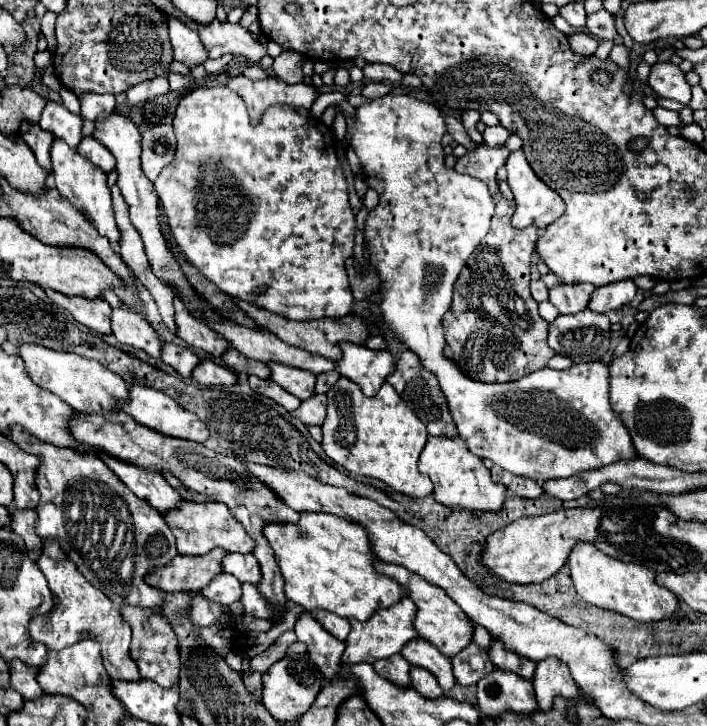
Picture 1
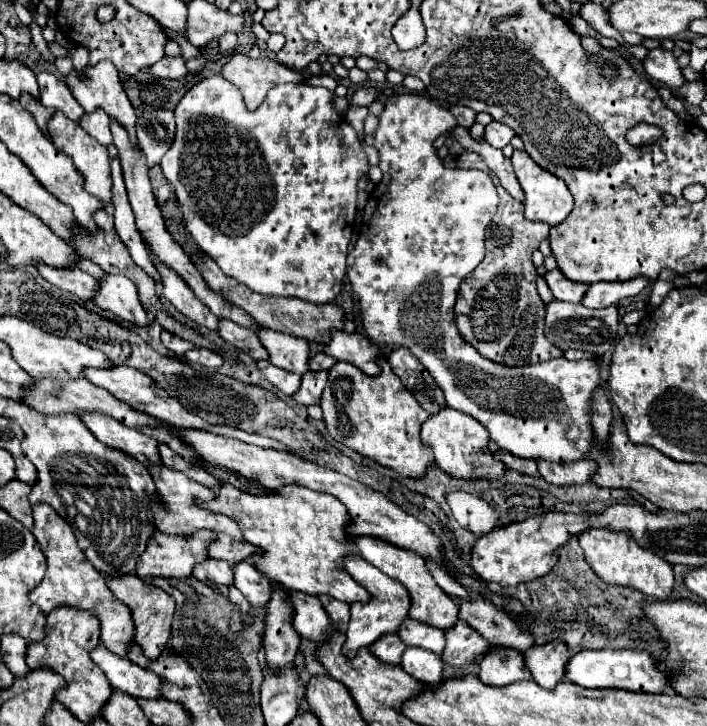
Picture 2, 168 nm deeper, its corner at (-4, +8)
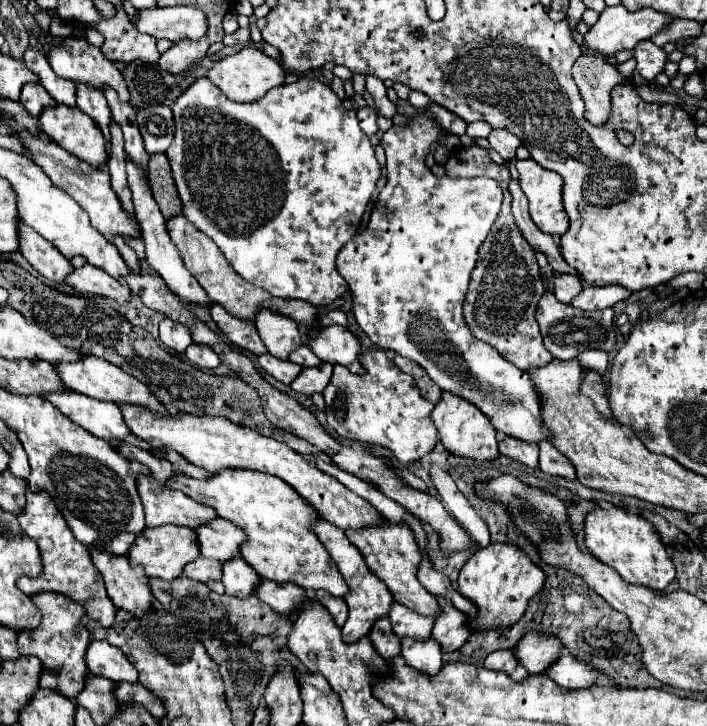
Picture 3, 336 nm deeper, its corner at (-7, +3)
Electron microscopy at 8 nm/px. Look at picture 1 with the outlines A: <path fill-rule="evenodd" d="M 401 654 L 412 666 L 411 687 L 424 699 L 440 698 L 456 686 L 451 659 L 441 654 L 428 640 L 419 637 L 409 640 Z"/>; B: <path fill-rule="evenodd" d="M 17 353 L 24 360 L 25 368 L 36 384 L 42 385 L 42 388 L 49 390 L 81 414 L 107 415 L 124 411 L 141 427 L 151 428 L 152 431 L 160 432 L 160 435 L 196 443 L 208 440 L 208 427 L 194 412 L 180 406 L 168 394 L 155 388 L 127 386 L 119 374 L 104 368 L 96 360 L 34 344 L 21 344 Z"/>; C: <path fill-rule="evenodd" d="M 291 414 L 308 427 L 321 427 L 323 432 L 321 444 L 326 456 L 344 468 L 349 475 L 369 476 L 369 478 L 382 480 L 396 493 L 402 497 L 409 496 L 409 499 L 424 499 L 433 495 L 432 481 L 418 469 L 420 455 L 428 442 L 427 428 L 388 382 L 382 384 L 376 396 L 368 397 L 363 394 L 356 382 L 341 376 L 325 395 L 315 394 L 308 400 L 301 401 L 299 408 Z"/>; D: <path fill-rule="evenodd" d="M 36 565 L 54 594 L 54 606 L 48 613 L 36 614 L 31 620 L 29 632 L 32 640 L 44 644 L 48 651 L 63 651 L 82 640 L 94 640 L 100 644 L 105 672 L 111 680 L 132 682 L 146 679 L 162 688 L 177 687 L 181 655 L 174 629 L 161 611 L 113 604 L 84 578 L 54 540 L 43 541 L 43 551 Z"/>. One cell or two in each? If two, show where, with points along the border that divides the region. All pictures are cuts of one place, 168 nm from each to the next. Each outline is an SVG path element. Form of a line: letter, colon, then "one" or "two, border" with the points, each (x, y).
A: two, border (412, 666), (415, 665), (427, 670), (445, 692)
B: two, border (129, 387), (128, 399), (120, 405), (121, 410)
C: two, border (325, 394), (326, 414), (321, 426)
D: two, border (121, 607), (121, 615), (131, 629), (128, 655), (135, 663), (141, 678)

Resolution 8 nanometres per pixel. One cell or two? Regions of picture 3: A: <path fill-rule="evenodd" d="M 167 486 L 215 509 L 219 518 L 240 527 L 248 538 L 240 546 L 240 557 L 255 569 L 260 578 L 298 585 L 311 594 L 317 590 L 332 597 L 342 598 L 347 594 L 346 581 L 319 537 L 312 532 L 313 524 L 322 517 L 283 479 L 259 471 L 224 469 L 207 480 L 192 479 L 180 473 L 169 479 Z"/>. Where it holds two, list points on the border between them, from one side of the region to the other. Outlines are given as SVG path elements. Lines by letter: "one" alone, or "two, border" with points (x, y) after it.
A: one

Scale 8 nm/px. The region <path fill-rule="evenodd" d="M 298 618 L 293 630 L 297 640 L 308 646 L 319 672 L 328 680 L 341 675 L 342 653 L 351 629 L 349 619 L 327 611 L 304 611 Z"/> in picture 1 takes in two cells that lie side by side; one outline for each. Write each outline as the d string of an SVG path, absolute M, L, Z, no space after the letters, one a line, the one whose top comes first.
M304 611L295 623L294 632L299 642L308 646L307 652L313 664L319 672L328 680L332 680L341 675L342 653L345 649L345 641L340 641L321 628L311 613Z
M312 611L311 615L313 615L317 623L321 624L321 628L324 628L329 634L335 636L337 640L346 641L346 637L351 629L349 619L327 611Z

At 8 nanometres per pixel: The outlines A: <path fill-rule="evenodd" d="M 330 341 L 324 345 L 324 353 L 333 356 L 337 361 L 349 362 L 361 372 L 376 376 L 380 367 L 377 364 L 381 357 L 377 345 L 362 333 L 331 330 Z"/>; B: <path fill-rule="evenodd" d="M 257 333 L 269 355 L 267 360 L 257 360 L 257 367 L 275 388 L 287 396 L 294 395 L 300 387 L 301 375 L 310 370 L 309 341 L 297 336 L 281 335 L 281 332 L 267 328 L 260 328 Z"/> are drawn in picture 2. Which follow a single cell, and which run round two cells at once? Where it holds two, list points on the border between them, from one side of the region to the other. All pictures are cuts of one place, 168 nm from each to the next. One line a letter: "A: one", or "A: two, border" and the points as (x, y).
A: one
B: two, border (269, 358), (278, 367), (294, 371), (300, 375)

